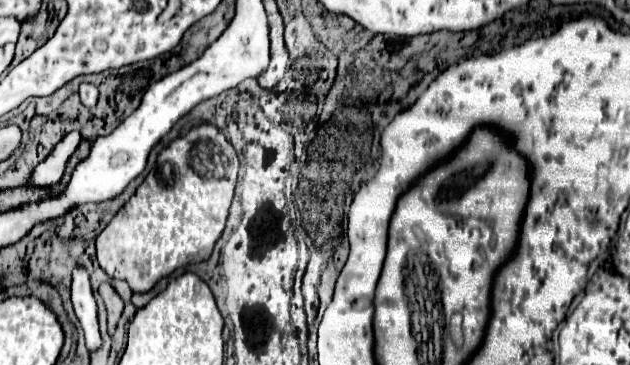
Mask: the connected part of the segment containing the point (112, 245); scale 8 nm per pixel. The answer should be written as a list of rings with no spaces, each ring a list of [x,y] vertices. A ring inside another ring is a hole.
[[[199,124],[185,136],[177,136],[159,156],[155,170],[147,174],[135,196],[115,214],[115,218],[97,236],[99,266],[117,280],[125,280],[133,292],[149,292],[155,282],[169,276],[175,268],[203,262],[211,256],[213,244],[221,236],[229,206],[235,194],[239,158],[231,142],[211,124]]]

